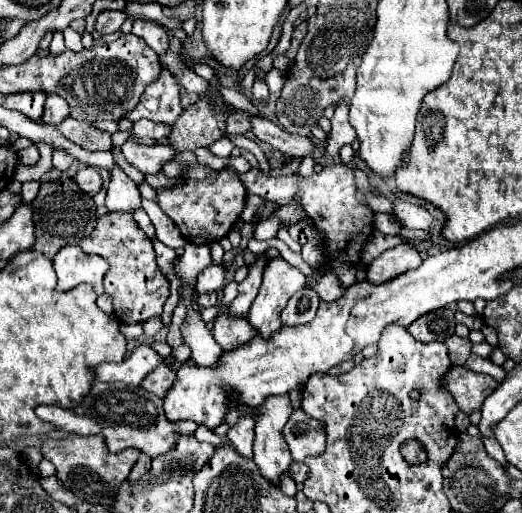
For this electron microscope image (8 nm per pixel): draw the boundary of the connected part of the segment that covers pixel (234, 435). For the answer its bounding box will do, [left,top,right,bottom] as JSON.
[227,416,255,458]

